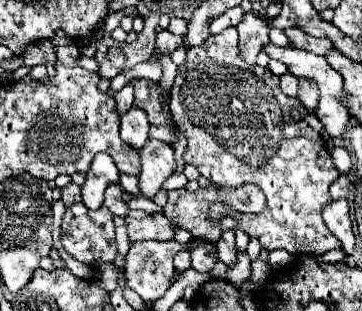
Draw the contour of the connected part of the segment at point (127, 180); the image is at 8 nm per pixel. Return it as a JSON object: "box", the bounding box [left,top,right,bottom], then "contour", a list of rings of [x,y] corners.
{"box":[119,175,139,197],"contour":[[[119,175],[119,185],[123,187],[123,191],[133,193],[139,197],[139,187],[137,187],[137,177],[133,175]]]}

